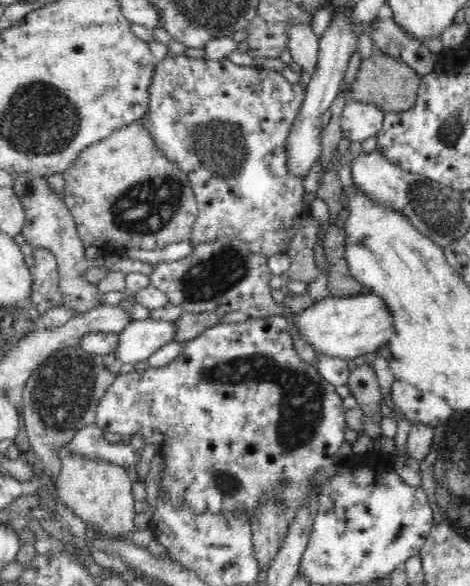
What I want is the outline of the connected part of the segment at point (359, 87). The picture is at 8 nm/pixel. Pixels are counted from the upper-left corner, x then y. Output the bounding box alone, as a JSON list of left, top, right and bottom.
[351,55,422,114]

